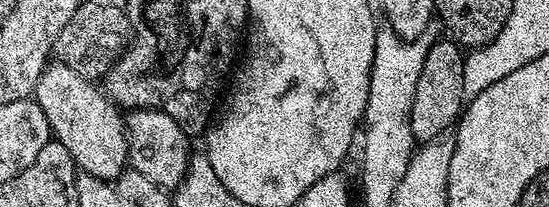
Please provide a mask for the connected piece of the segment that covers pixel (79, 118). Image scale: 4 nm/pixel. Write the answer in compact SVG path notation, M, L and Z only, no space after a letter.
M55 61L41 73L33 98L49 121L54 142L69 149L78 170L98 179L114 181L129 163L127 125L120 108L95 87L98 86L92 80Z

